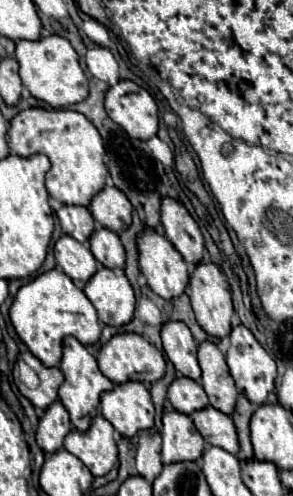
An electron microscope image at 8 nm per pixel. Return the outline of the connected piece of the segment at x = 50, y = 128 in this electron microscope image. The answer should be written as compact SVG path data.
M28 108L22 110L8 130L10 150L22 158L34 154L44 154L50 158L52 168L46 174L46 190L52 198L62 204L90 206L92 198L106 186L108 168L104 164L104 144L98 130L84 118L84 114L74 110L46 110Z

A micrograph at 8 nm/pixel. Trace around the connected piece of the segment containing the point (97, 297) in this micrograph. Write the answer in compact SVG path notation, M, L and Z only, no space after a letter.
M102 268L86 284L84 294L108 326L124 326L134 318L134 290L122 270Z

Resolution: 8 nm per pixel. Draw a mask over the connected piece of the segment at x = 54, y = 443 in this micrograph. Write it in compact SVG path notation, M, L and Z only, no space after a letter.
M54 402L44 410L44 416L40 418L36 442L48 454L58 452L70 430L72 424L68 422L68 412L64 410L64 406L60 406L60 402Z

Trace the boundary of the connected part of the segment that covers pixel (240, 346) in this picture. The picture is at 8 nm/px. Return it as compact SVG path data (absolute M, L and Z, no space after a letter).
M246 326L232 328L230 334L230 350L226 354L226 362L230 368L230 374L236 382L236 388L256 406L266 404L268 394L274 390L276 380L276 362L268 356L268 352L258 344L258 340L252 336L252 332Z

